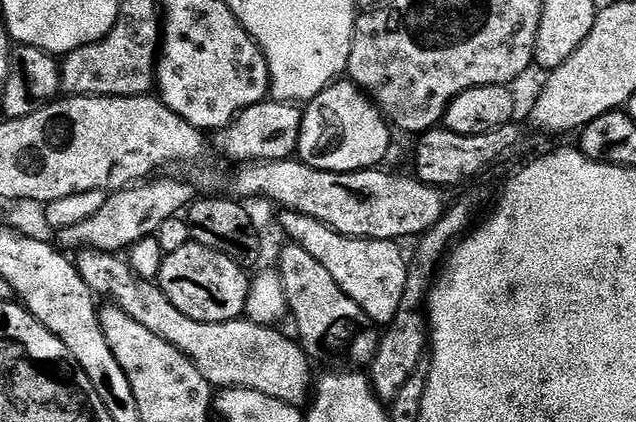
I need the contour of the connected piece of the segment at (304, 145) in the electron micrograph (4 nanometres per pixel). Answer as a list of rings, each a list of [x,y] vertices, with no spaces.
[[[349,79],[335,80],[320,95],[316,95],[305,106],[300,127],[297,156],[310,168],[319,168],[324,172],[360,172],[381,166],[386,152],[390,149],[391,126],[382,115],[382,110]]]

